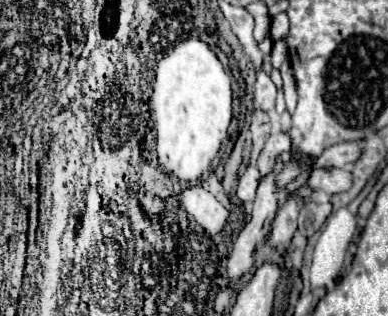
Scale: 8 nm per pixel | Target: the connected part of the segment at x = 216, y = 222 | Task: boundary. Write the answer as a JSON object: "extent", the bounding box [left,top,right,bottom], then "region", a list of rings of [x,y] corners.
{"extent":[181,183,229,237],"region":[[[201,183],[187,187],[181,193],[181,203],[187,213],[193,215],[195,221],[203,227],[203,231],[211,237],[221,233],[229,219],[229,211],[209,191],[205,191]]]}

